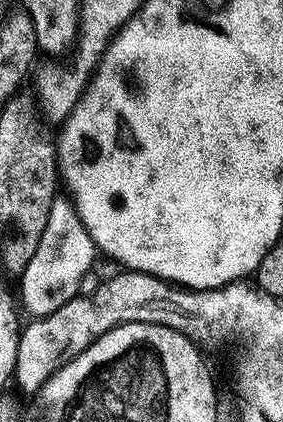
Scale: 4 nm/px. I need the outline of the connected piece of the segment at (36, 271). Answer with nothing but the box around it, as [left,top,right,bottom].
[19,195,98,319]

